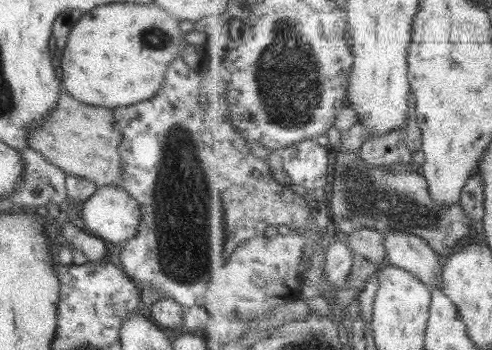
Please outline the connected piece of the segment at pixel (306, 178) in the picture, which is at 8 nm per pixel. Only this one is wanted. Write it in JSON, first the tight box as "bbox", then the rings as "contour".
{"bbox":[280,141,330,191],"contour":[[[300,141],[280,150],[283,165],[294,184],[320,191],[328,182],[330,154],[316,141]]]}

